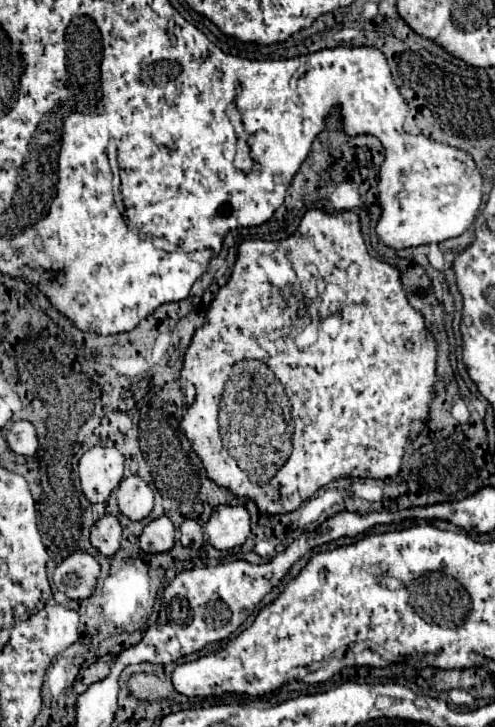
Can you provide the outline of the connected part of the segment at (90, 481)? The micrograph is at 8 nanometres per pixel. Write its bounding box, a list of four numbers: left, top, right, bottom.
[79,447,123,503]

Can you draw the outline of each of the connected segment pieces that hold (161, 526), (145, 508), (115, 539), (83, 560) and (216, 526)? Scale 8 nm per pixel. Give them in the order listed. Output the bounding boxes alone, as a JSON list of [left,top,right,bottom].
[[139,515,175,553],[117,475,153,521],[91,513,121,557],[53,551,99,599],[205,505,249,549]]

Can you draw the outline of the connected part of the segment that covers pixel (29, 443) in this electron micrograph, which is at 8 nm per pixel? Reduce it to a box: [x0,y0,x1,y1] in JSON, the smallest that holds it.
[7,421,39,455]

